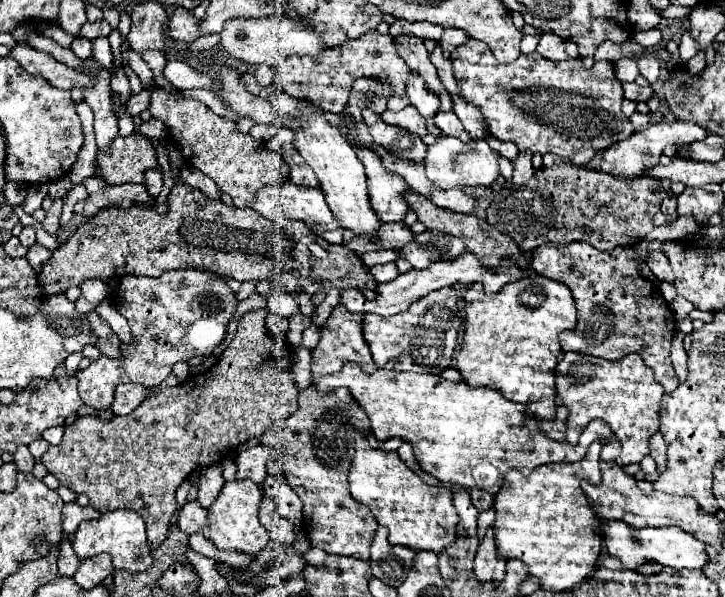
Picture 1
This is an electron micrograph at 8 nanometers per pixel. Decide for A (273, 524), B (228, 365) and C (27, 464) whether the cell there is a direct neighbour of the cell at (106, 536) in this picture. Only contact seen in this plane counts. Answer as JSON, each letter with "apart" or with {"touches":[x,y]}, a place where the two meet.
{"A":"apart","B":{"touches":[139,515]},"C":"apart"}

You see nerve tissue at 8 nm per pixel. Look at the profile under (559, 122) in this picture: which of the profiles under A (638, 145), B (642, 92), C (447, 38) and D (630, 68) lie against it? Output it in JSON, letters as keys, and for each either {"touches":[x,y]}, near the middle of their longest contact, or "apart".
{"A":{"touches":[619,141]},"B":{"touches":[622,90]},"C":{"touches":[461,43]},"D":{"touches":[615,74]}}

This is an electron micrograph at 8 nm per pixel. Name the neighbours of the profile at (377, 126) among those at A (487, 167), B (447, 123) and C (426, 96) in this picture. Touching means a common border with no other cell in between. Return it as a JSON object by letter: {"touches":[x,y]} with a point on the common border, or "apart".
{"A":{"touches":[425,153]},"B":"apart","C":"apart"}

